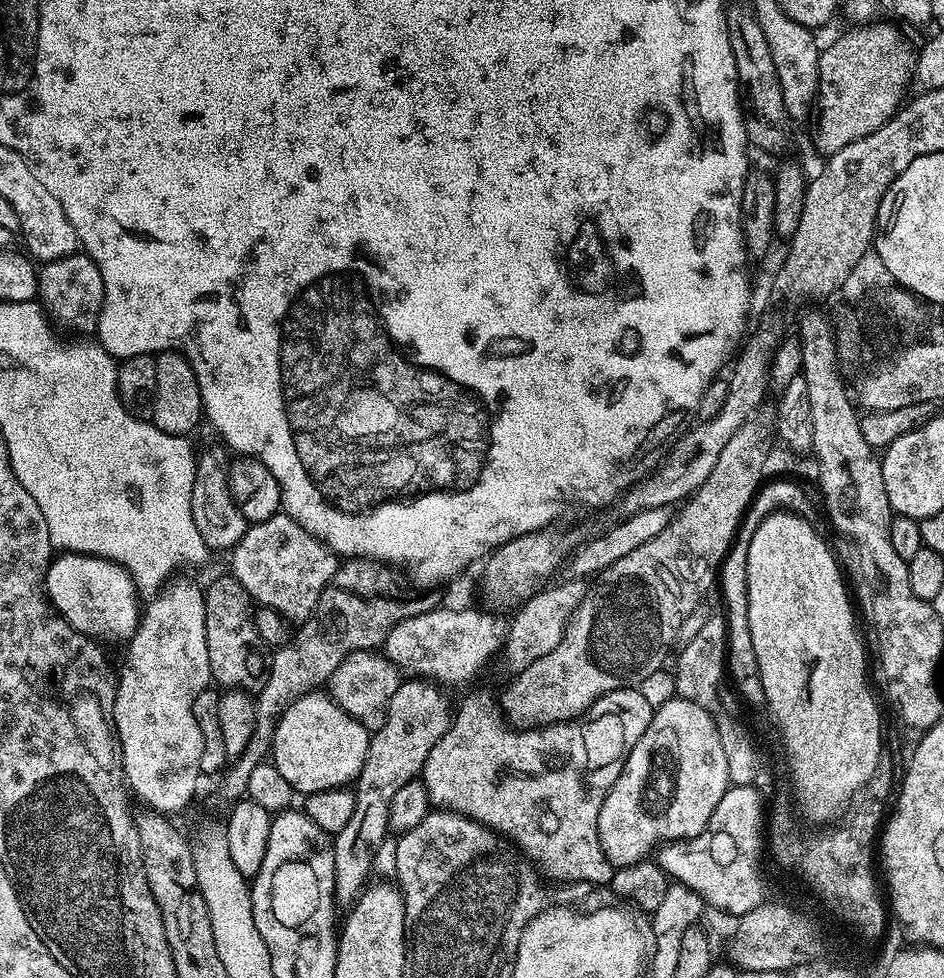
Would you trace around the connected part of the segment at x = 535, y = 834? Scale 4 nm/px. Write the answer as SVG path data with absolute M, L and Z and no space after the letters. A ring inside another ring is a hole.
M639 687L619 688L602 698L598 698L598 702L594 702L594 706L590 706L574 720L546 724L543 728L526 729L517 728L510 724L501 701L499 699L495 700L490 693L470 693L460 705L458 703L455 705L452 725L446 730L446 734L442 734L442 738L436 743L434 750L430 750L430 754L424 763L422 779L433 805L440 810L460 812L480 824L487 825L495 832L507 836L518 848L522 849L525 856L539 865L545 873L548 871L554 879L560 880L556 882L567 882L568 884L579 884L581 886L587 886L587 884L611 885L614 865L606 858L606 854L602 850L602 842L598 838L598 814L602 810L602 802L608 797L609 790L614 786L614 782L618 782L618 778L622 774L626 753L634 750L638 738L642 738L642 734L646 734L646 726L650 726L652 721L654 704L651 704L640 691Z

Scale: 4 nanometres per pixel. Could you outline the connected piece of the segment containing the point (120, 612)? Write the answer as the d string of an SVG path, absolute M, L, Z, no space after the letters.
M85 552L57 555L44 576L44 595L69 626L97 642L127 642L140 627L142 600L136 583L131 573L113 560L88 556Z

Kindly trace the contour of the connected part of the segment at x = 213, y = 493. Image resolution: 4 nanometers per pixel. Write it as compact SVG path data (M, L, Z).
M216 442L213 448L208 448L205 452L201 451L196 458L196 473L194 474L194 490L192 491L192 513L194 514L194 524L198 526L198 532L208 543L209 549L225 548L231 550L236 543L248 532L250 521L242 514L238 502L234 500L234 494L228 481L230 469L230 452L223 443Z

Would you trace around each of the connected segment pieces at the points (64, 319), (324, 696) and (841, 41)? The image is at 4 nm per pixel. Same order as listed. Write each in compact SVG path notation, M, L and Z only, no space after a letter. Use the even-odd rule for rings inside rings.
M83 250L71 252L69 256L63 256L57 260L47 261L39 269L40 291L39 303L53 321L65 324L73 328L76 334L95 333L96 323L100 320L100 311L104 305L104 283L98 266Z
M327 691L298 698L284 711L274 730L270 762L290 782L293 793L307 794L351 785L366 762L370 733Z
M852 30L840 36L820 53L818 90L814 105L816 148L825 157L842 146L874 134L901 105L904 90L914 76L914 56L899 44L892 32Z

